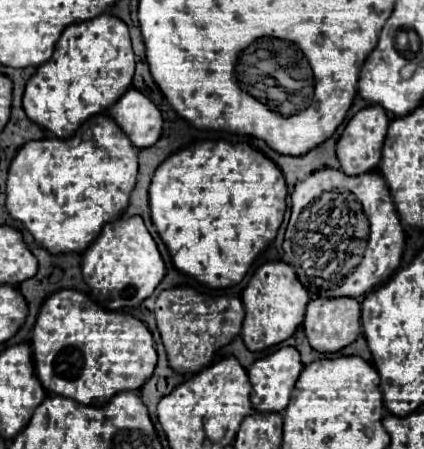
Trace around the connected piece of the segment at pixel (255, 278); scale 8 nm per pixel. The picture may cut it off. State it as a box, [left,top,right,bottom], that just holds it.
[243,262,309,352]

